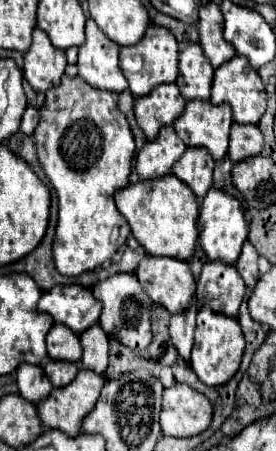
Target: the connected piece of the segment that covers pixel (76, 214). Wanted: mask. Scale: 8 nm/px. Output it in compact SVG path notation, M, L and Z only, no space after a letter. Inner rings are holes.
M63 76L59 86L47 90L45 104L41 106L41 122L33 138L39 162L59 196L59 224L53 240L53 260L61 274L79 276L97 268L105 260L111 260L131 234L129 224L115 206L115 194L117 190L129 186L135 138L131 134L127 118L117 108L115 96L107 90L99 90L87 84L81 76Z

